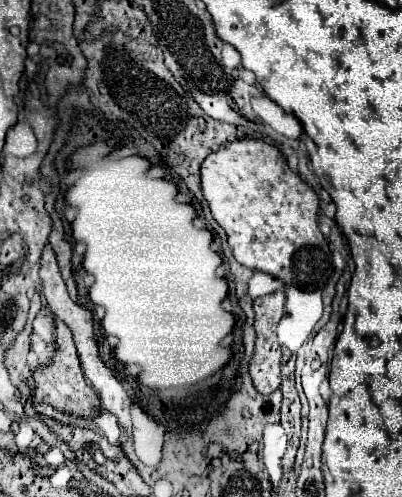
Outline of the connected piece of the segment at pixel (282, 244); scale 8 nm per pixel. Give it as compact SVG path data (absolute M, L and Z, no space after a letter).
M254 138L228 142L218 152L206 156L200 166L200 180L200 188L210 204L212 216L228 234L228 246L242 266L272 274L284 284L318 282L318 262L314 262L314 254L318 254L318 250L310 250L310 246L318 246L318 242L322 242L322 254L330 252L326 238L318 230L318 198L314 190L288 168L284 154L276 146Z

